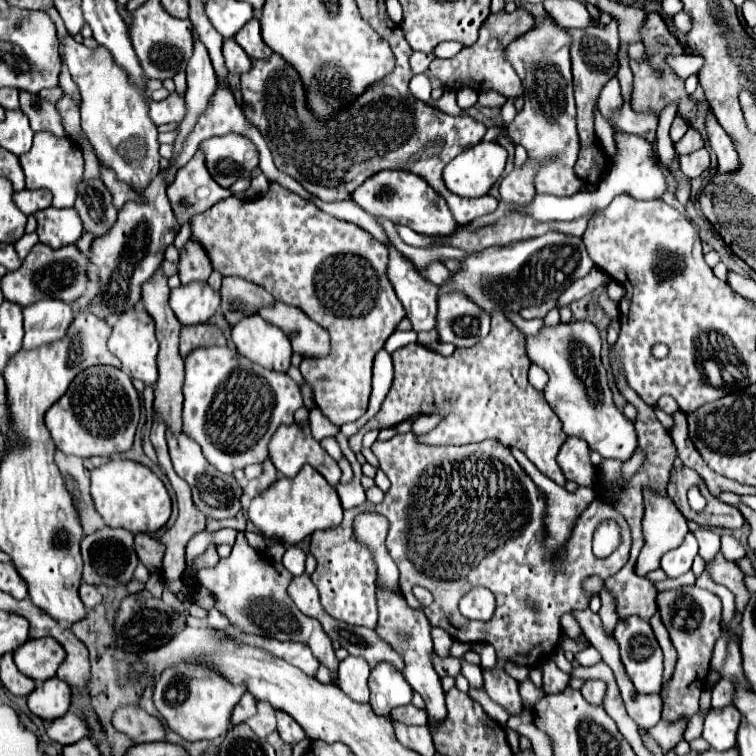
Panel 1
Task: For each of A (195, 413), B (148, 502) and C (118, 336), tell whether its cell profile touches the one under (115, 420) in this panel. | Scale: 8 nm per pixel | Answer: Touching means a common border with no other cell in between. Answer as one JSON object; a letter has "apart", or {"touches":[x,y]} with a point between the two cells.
{"A":"apart","B":{"touches":[113,456]},"C":{"touches":[126,372]}}

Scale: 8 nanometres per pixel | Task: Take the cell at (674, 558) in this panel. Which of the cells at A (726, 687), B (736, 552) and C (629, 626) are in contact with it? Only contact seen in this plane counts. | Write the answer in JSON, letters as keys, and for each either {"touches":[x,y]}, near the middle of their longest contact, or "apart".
{"A":"apart","B":"apart","C":"apart"}

